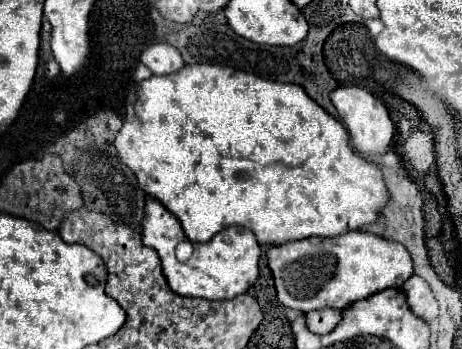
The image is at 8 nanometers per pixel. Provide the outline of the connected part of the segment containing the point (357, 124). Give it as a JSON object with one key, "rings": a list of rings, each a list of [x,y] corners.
{"rings":[[[337,86],[331,94],[329,94],[333,106],[337,108],[339,118],[343,120],[345,130],[349,132],[355,150],[365,156],[365,158],[373,158],[373,156],[381,156],[387,152],[389,142],[393,138],[393,122],[387,114],[385,104],[375,98],[371,92],[367,92],[365,88],[359,86]]]}

